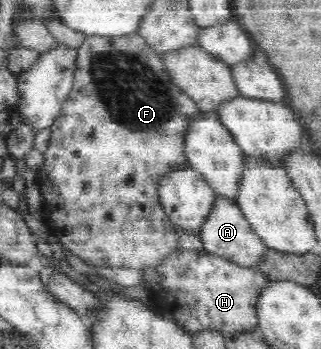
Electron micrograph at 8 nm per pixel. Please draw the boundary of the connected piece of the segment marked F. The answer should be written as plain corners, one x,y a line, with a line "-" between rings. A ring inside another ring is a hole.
138,32
125,36
87,36
84,43
76,51
72,89
69,92
60,114
51,127
51,136
44,150
44,162
37,174
38,185
42,196
42,220
49,226
49,235
58,237
60,244
69,252
79,256
85,264
100,268
136,268
147,270
157,267
167,260
174,252
181,250
179,228
167,216
165,205
162,204
161,192
163,180
172,172
181,171
190,166
186,155
186,140
190,128
197,120
203,118
203,110
186,92
175,84
169,74
166,62
161,54
151,48
145,38

